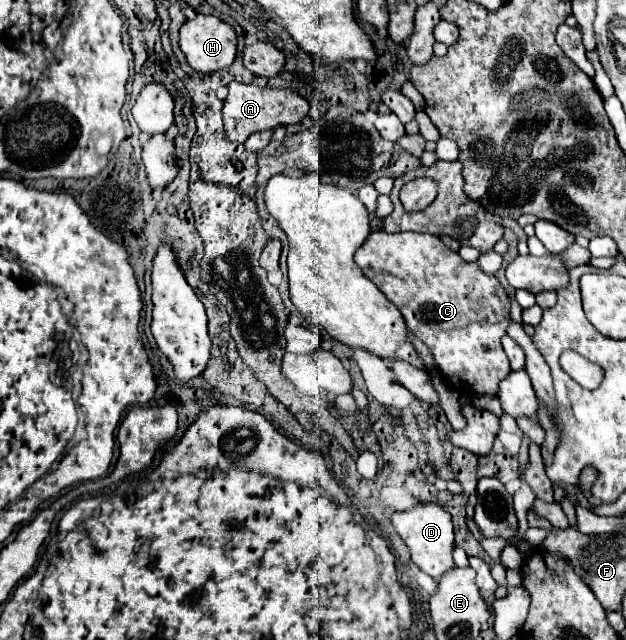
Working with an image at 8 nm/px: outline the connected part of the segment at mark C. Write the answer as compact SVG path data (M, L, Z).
M372 232L372 234L366 238L366 242L360 246L360 250L354 254L354 262L360 266L362 274L364 274L368 280L372 280L372 282L396 304L396 308L402 312L402 316L404 316L404 320L406 320L408 330L410 330L414 336L418 336L418 338L428 346L428 350L430 350L432 356L434 356L436 368L440 370L440 374L442 374L444 378L448 378L448 384L450 384L456 392L460 392L460 394L478 394L478 396L480 396L480 394L490 394L490 396L496 394L498 382L504 380L504 378L512 372L512 370L510 370L510 364L508 364L508 358L506 358L506 354L504 354L504 350L502 350L502 346L500 346L500 338L504 336L504 328L506 328L508 322L510 322L510 298L508 298L508 294L504 292L504 288L500 286L500 282L496 280L496 276L484 274L474 262L472 262L472 264L464 262L464 260L458 256L458 252L448 250L448 248L442 244L442 240L440 240L438 236L420 234L420 232L400 232L400 234Z

